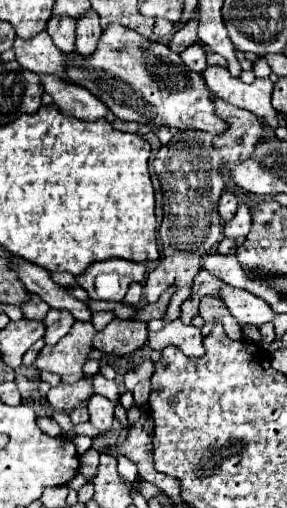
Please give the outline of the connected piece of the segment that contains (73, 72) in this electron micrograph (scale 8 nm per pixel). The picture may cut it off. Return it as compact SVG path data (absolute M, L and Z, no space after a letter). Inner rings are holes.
M111 24L101 34L99 46L91 56L67 58L67 78L85 86L121 120L133 120L157 128L167 126L177 130L203 130L213 136L227 130L227 122L215 114L211 90L207 88L203 76L187 70L181 56L165 44L143 38L125 26Z

